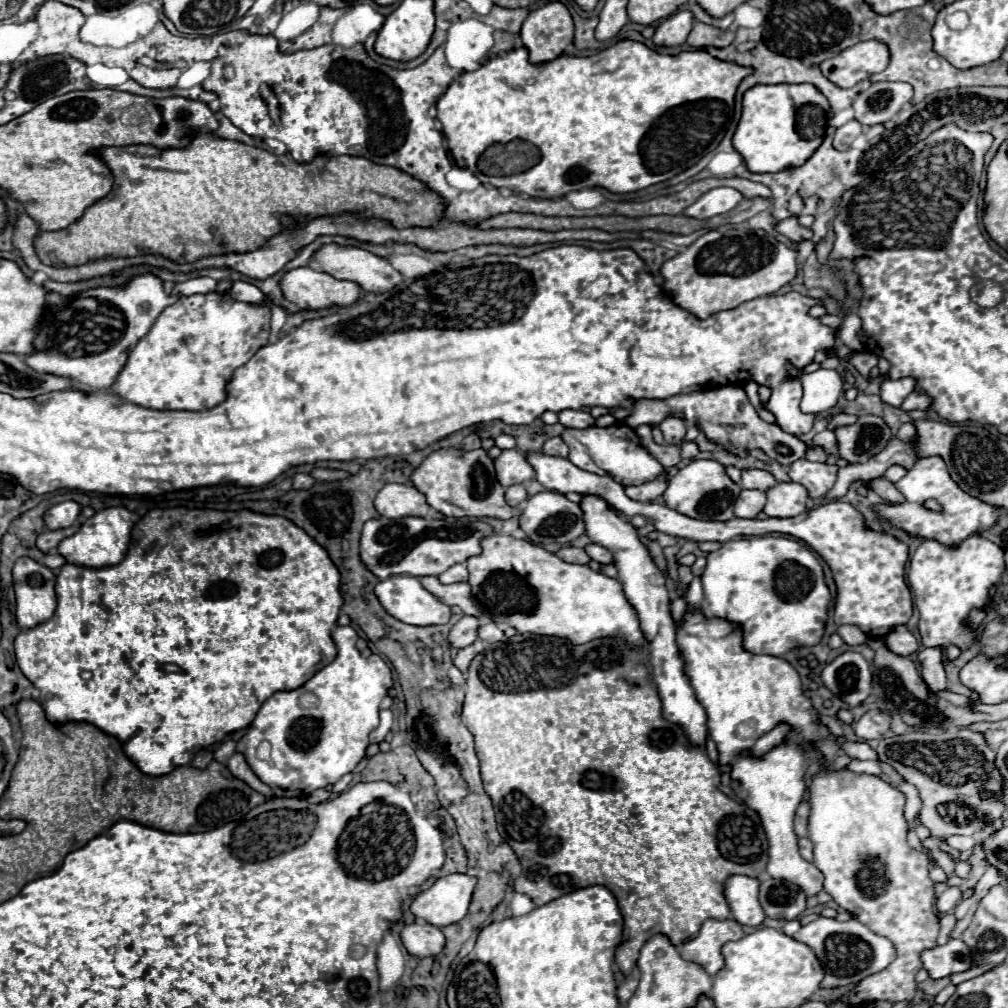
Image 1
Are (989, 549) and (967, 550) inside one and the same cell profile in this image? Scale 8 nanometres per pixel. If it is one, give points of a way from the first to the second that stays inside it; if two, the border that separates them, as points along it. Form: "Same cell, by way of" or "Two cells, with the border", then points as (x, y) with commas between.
Same cell, by way of (986, 550)

